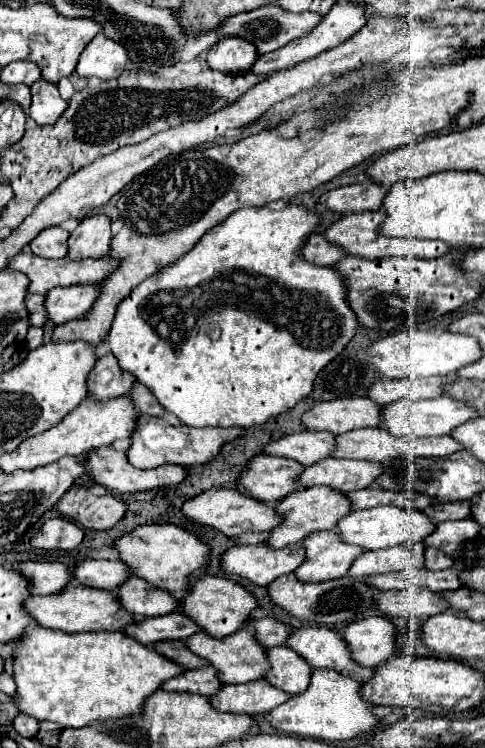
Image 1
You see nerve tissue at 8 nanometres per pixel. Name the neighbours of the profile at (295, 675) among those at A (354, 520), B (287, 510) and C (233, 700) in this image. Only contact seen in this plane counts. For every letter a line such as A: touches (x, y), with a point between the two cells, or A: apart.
A: apart
B: apart
C: touches (276, 687)

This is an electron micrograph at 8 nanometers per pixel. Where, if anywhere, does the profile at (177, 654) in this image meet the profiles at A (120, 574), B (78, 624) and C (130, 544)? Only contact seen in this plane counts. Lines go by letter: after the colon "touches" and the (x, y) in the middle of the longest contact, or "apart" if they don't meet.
A: apart
B: apart
C: apart

